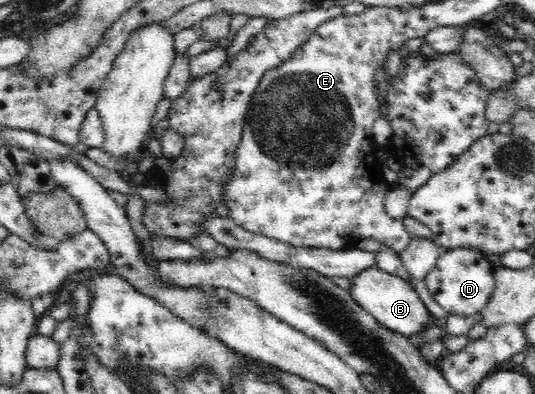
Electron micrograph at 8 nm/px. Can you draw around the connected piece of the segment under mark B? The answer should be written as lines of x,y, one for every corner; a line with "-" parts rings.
375,266
354,276
351,279
349,290
359,306
372,315
382,326
394,334
401,334
408,339
424,332
434,320
408,281
397,275
386,273

